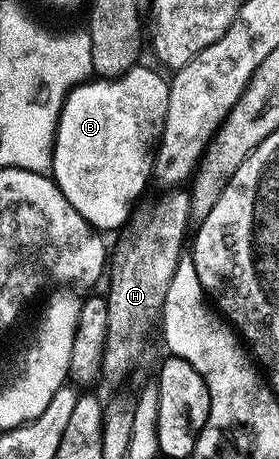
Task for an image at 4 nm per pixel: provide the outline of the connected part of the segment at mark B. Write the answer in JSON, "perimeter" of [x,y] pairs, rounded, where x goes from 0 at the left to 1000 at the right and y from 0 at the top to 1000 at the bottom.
{"perimeter":[[[495,139],[470,146],[455,159],[405,170],[351,168],[344,174],[308,174],[290,185],[265,187],[233,211],[233,224],[204,264],[204,292],[190,298],[183,386],[201,397],[211,418],[226,418],[226,427],[240,427],[240,444],[254,444],[254,453],[269,453],[269,462],[283,462],[283,471],[319,484],[319,490],[351,505],[427,499],[459,479],[462,464],[473,462],[477,447],[491,440],[491,429],[520,414],[520,403],[538,403],[548,383],[548,340],[599,261],[599,218],[606,216],[606,183],[595,163],[577,163],[581,155],[563,153],[545,153],[541,146],[516,144],[516,139]]]}

